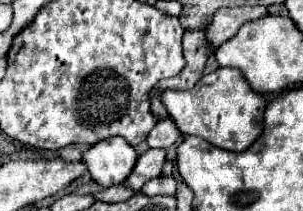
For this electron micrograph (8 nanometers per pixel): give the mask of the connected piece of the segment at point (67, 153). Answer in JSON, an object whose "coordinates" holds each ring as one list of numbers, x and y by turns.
{"coordinates":[[67,145,67,147,63,147,59,151,59,157,65,157,67,161,79,161,85,149,89,149,89,147,87,145,77,145,77,147,75,145]]}

